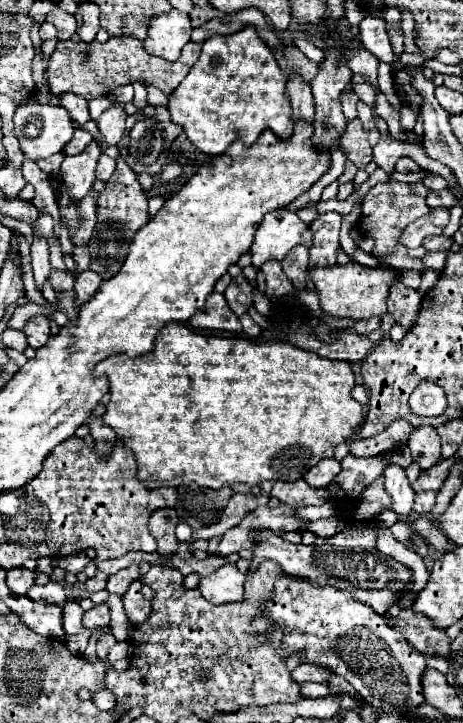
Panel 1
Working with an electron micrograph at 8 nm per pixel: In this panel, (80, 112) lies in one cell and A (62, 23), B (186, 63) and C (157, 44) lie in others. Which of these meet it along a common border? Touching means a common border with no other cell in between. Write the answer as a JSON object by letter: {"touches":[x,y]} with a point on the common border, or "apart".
{"A":"apart","B":{"touches":[76,94]},"C":"apart"}

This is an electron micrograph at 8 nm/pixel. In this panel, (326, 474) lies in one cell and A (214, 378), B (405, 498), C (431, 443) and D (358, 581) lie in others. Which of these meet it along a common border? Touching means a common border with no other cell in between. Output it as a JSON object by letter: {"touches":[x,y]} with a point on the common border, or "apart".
{"A":{"touches":[316,463]},"B":"apart","C":"apart","D":"apart"}

